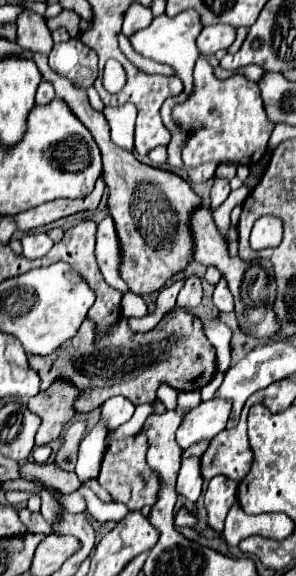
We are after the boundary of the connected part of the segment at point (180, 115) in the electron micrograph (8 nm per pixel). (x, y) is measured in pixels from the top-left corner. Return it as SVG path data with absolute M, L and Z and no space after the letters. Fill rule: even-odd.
M199 57L193 71L193 91L185 103L175 105L171 113L175 125L185 133L185 145L181 151L185 167L197 167L201 163L233 163L247 165L257 163L267 151L267 143L273 131L273 123L267 121L259 87L243 75L219 79L205 57Z

